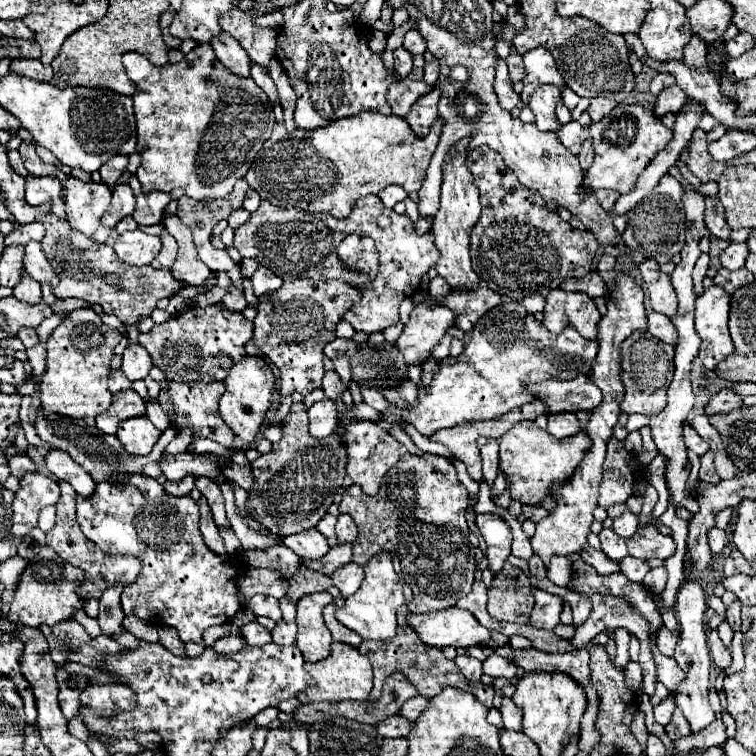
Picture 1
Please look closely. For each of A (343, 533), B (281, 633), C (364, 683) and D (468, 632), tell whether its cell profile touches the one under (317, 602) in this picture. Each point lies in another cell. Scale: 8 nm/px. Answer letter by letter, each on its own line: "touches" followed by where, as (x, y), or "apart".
A: apart
B: touches (297, 631)
C: touches (322, 658)
D: apart

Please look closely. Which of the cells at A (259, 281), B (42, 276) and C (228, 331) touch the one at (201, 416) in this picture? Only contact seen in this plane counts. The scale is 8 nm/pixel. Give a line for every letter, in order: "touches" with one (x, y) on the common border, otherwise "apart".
A: apart
B: apart
C: touches (195, 380)

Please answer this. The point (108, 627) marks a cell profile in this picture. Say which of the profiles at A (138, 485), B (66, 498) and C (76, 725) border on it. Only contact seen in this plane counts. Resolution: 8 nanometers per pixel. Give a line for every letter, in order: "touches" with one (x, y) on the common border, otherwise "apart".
A: touches (121, 603)
B: touches (110, 586)
C: apart

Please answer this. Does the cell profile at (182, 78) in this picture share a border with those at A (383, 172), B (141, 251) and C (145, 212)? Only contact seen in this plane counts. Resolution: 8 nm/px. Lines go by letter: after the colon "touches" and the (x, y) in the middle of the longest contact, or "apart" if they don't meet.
A: touches (259, 150)
B: apart
C: touches (156, 190)

